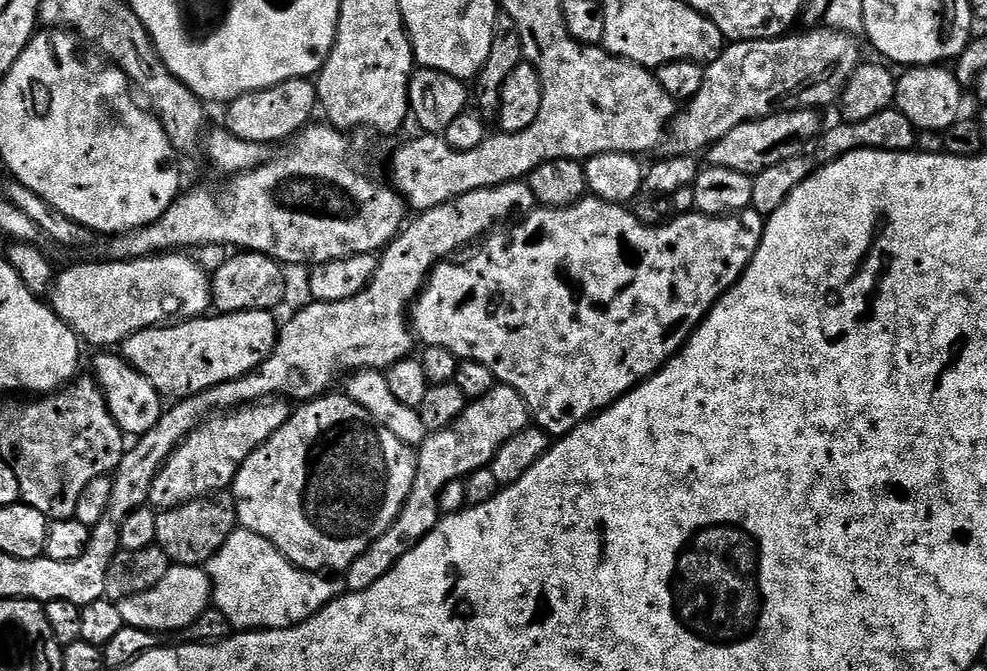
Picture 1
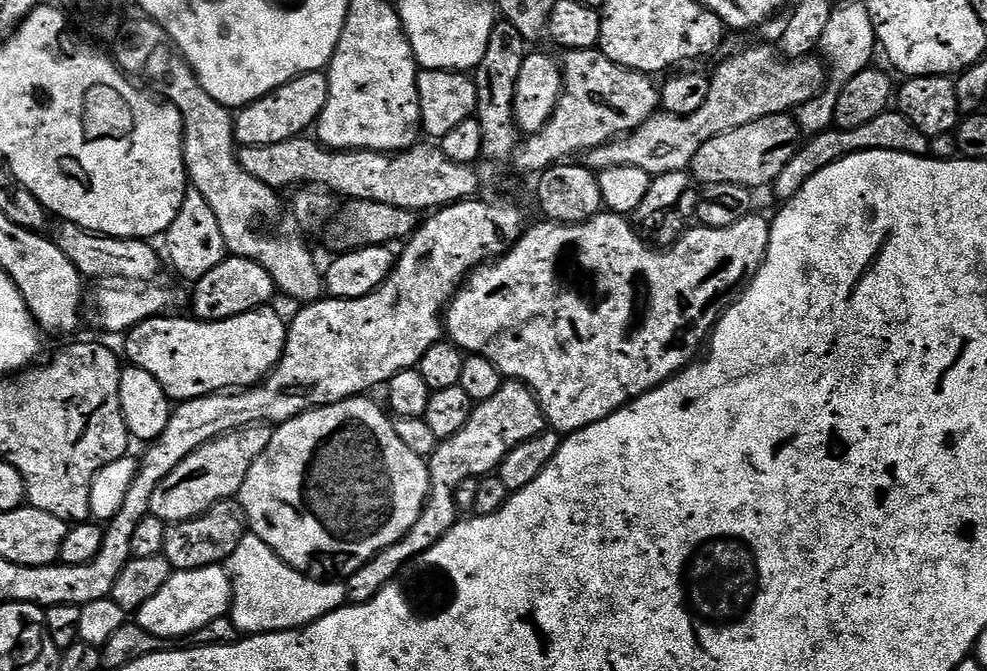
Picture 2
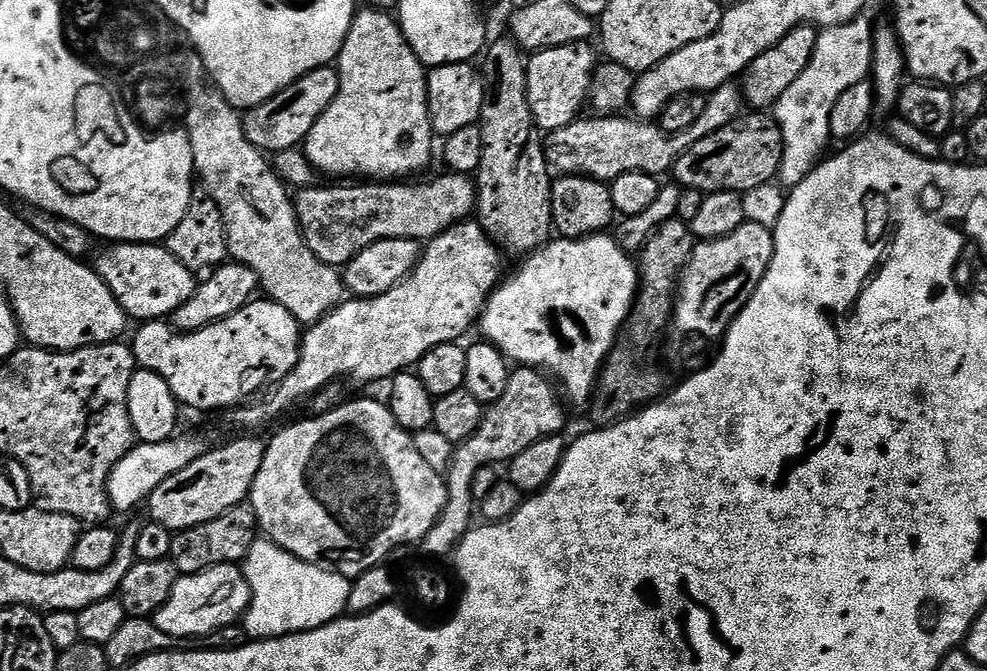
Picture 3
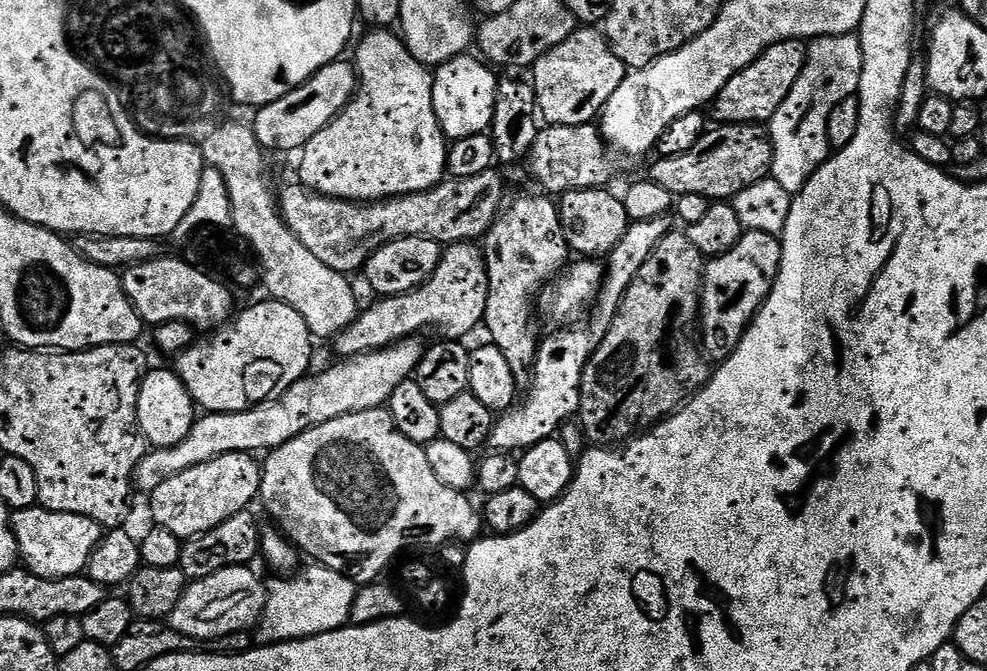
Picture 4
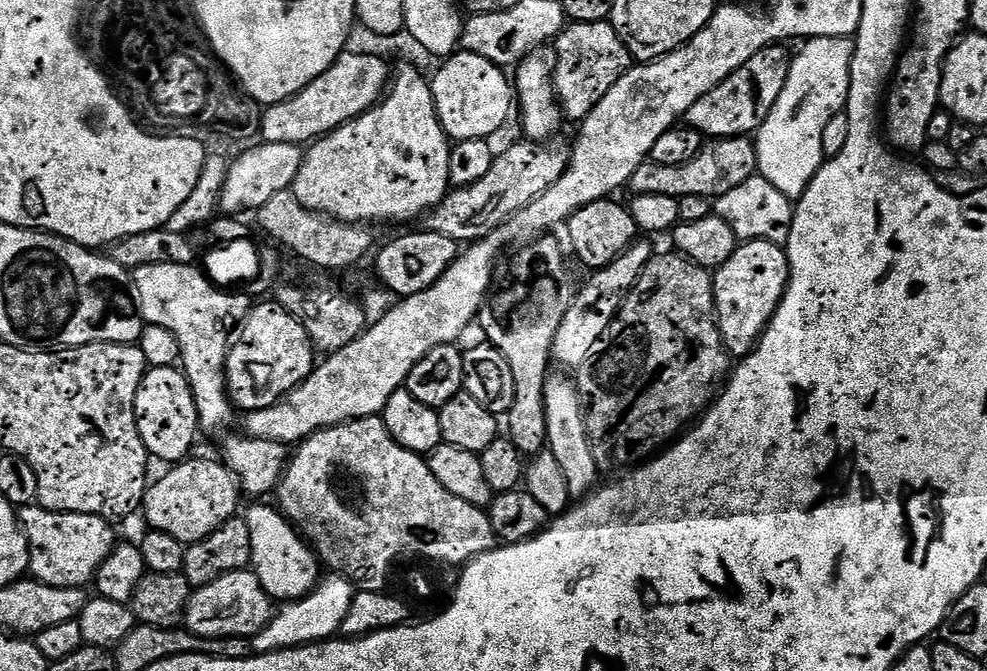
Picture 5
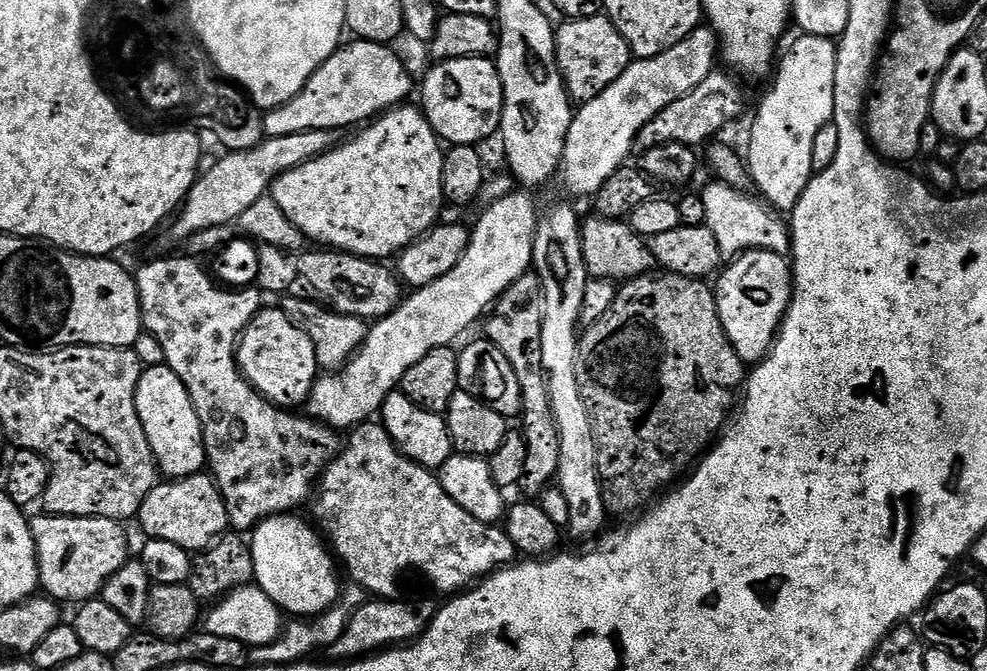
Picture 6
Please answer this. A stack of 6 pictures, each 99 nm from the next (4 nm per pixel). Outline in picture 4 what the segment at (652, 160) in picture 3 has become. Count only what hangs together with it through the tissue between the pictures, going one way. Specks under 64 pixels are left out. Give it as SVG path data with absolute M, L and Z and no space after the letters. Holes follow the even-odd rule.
M595 123L582 126L544 126L537 131L536 141L532 143L526 157L526 165L532 171L532 176L541 184L543 191L548 194L563 194L573 192L579 188L603 188L611 185L612 180L612 156L599 127Z

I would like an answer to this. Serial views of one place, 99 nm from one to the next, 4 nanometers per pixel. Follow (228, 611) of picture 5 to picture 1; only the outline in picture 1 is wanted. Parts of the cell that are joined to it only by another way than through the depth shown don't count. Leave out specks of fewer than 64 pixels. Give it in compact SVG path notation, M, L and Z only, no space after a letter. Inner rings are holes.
M177 564L168 571L166 578L162 578L162 582L158 582L158 586L154 586L154 590L146 590L146 594L134 594L134 598L119 601L119 606L127 627L167 634L178 632L180 629L193 624L201 614L208 611L212 603L212 580L208 577L207 571L203 567L191 568Z

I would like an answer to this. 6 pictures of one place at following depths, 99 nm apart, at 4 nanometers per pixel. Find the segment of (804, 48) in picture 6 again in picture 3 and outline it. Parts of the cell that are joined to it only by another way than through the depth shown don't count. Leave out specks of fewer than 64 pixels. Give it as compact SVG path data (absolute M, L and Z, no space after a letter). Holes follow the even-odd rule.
M861 14L845 24L823 29L817 35L814 54L810 54L806 70L798 74L798 82L775 102L774 119L784 139L778 180L785 189L798 187L825 155L824 147L830 144L830 110L834 110L834 102L838 102L838 97L850 86L869 79L874 24L866 17Z

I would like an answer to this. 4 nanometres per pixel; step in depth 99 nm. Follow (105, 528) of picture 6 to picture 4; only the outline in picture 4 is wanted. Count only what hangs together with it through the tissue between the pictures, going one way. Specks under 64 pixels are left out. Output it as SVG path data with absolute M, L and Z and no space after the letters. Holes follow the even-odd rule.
M39 506L15 509L10 519L23 567L47 580L81 575L87 569L88 558L102 535L100 524L90 518Z

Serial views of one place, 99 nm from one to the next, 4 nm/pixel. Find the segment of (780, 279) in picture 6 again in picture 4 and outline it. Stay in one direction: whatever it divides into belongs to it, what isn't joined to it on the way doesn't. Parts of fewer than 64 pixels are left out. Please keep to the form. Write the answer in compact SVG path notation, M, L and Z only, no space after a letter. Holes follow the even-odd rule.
M745 231L739 242L726 254L709 259L704 265L704 287L700 289L700 315L704 336L708 339L706 352L713 361L722 362L735 350L738 342L742 342L744 332L752 323L752 319L764 305L764 299L770 294L776 276L780 273L780 259L782 258L782 244L777 237L760 232Z

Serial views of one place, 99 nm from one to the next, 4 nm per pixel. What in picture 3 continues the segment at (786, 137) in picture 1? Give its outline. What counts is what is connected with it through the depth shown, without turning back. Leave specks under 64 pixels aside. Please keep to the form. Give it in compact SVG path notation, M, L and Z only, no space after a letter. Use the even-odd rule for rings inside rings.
M768 114L741 115L734 122L706 134L702 142L694 142L676 159L671 175L681 189L693 188L702 193L739 192L741 194L754 190L763 184L771 184L779 177L780 163L784 153L782 130L775 119Z

